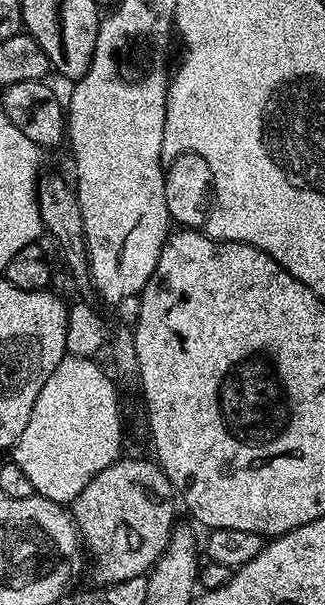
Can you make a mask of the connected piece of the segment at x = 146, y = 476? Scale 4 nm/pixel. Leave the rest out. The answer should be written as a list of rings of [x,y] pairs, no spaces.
[[[123,456],[121,459],[113,461],[108,467],[104,467],[104,471],[97,473],[88,483],[88,487],[84,487],[84,491],[80,491],[80,495],[76,495],[76,499],[72,503],[74,526],[78,529],[78,535],[84,542],[84,549],[88,554],[89,560],[90,557],[94,560],[94,581],[99,587],[105,587],[112,583],[120,583],[120,579],[132,579],[133,577],[149,574],[163,551],[169,546],[170,536],[173,535],[176,526],[176,520],[174,520],[175,482],[168,479],[168,475],[164,472],[162,466],[158,464],[157,460],[149,459],[150,461],[145,461],[142,457],[125,457]]]

